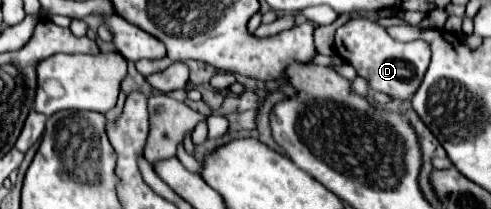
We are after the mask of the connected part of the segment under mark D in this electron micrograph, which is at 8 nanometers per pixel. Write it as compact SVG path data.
M350 18L346 24L342 24L336 30L334 50L356 70L358 76L368 82L370 90L384 92L396 100L410 100L414 96L430 64L430 46L424 40L398 42L390 38L382 26L368 18Z

